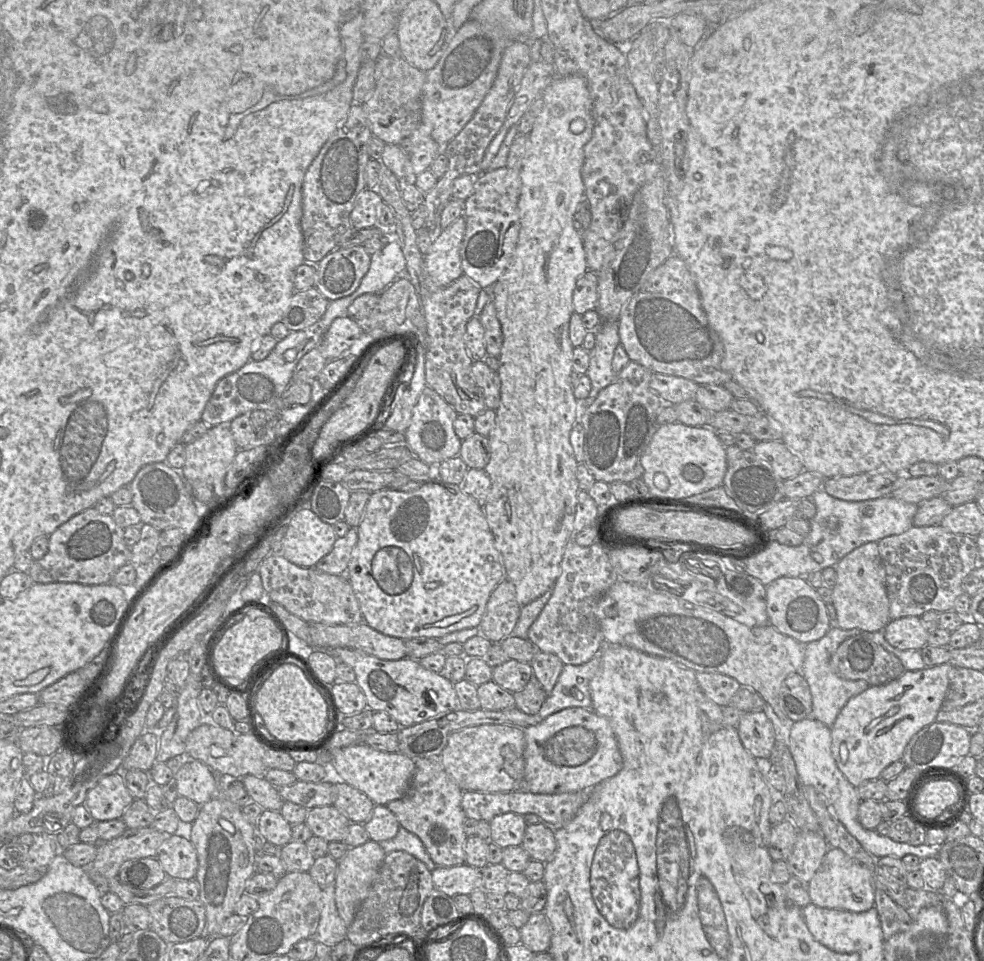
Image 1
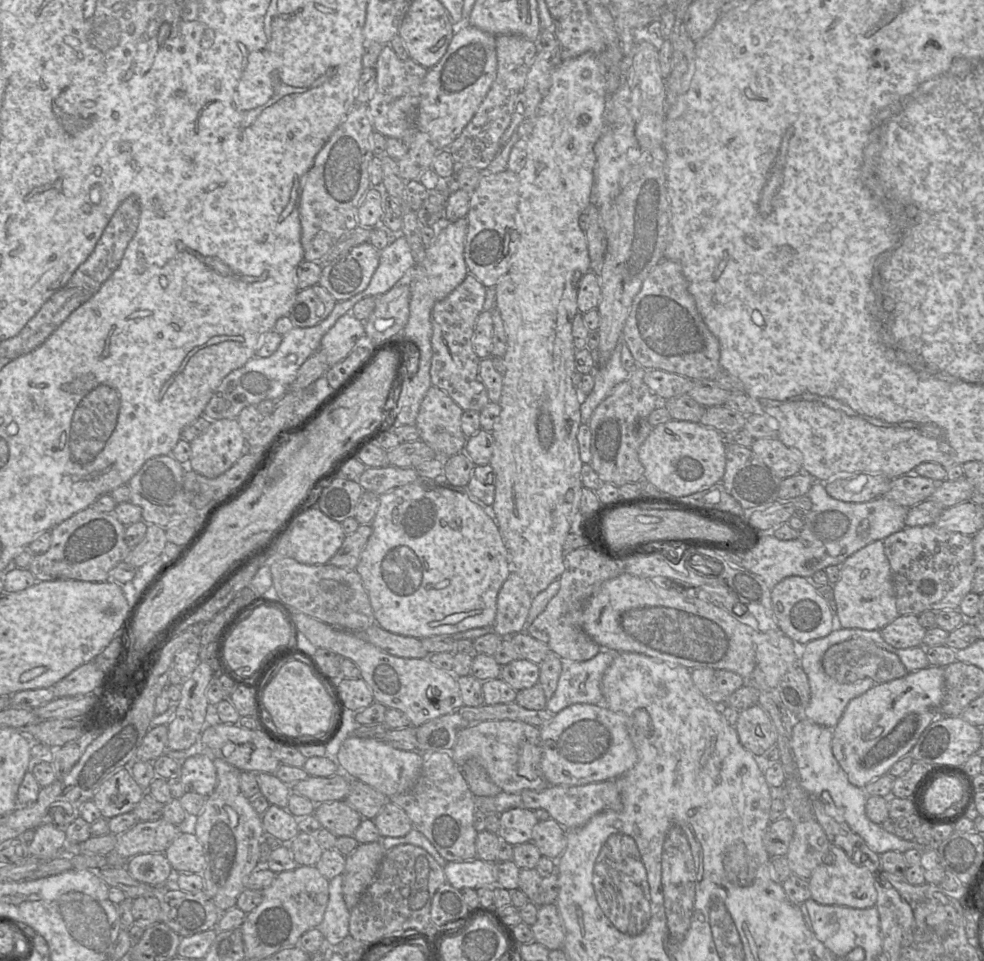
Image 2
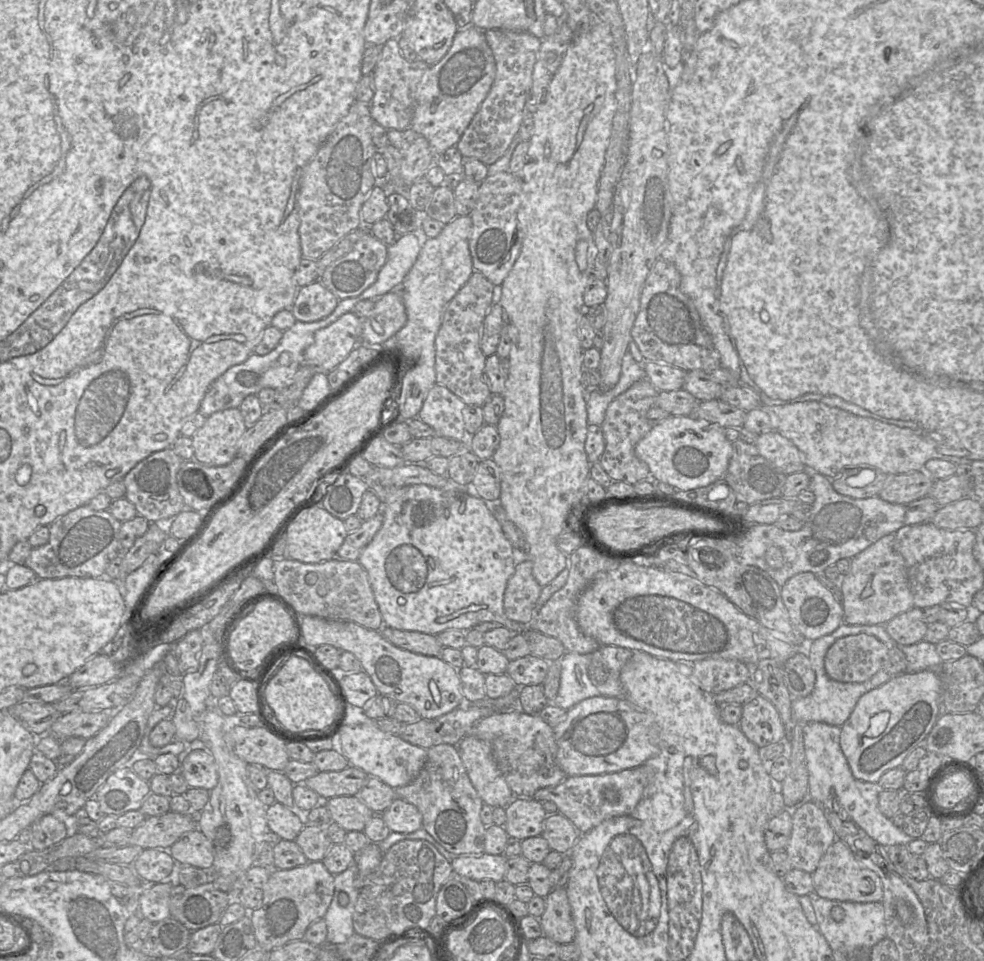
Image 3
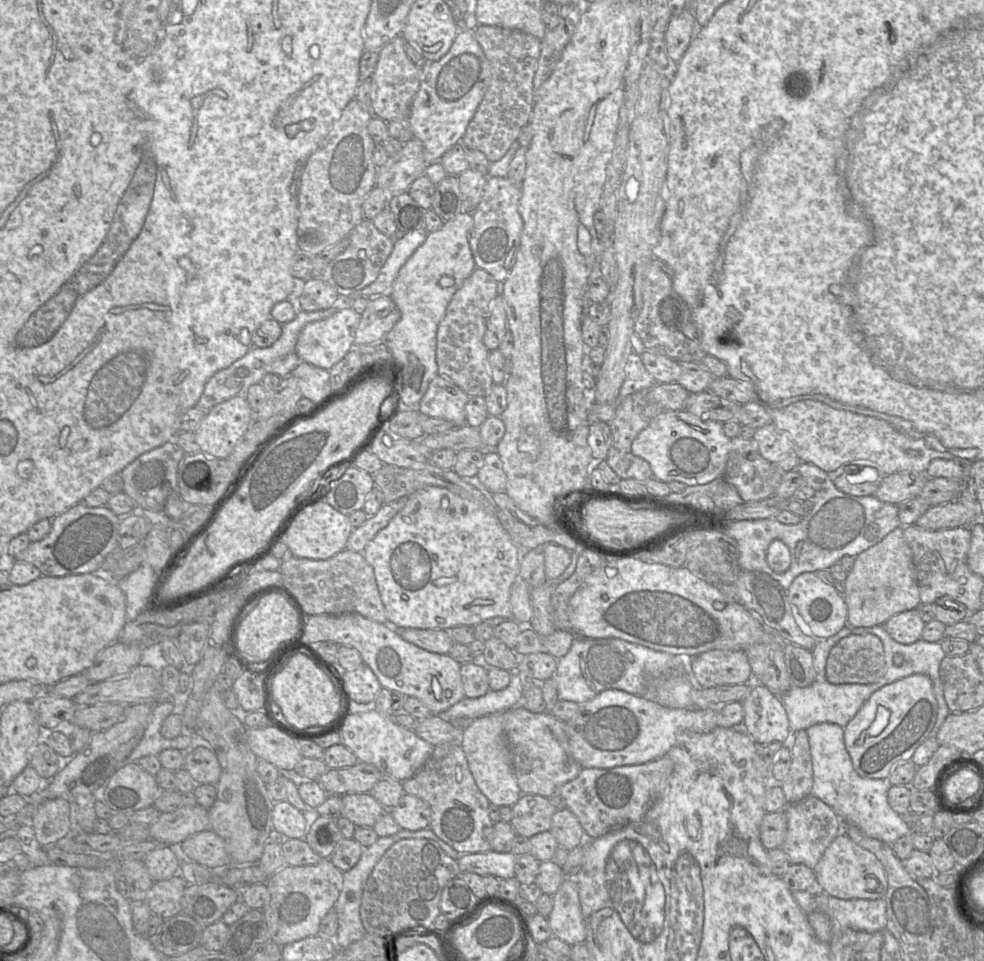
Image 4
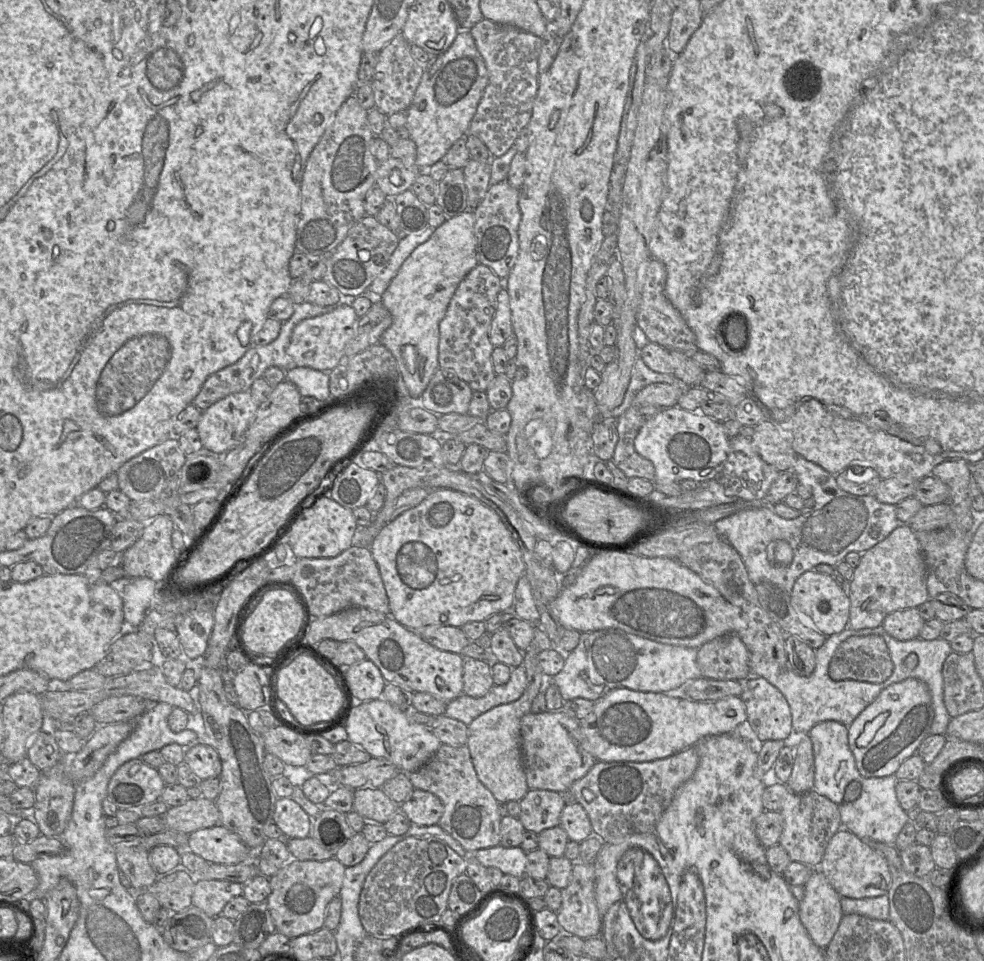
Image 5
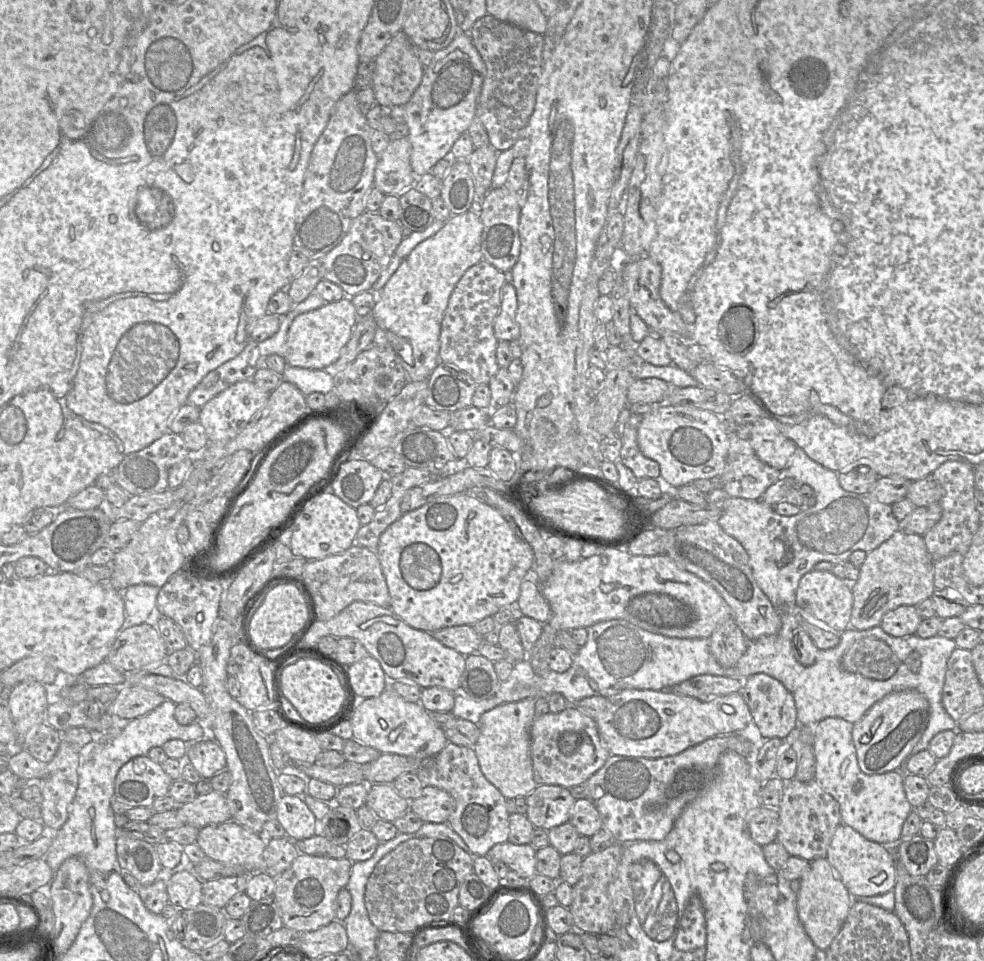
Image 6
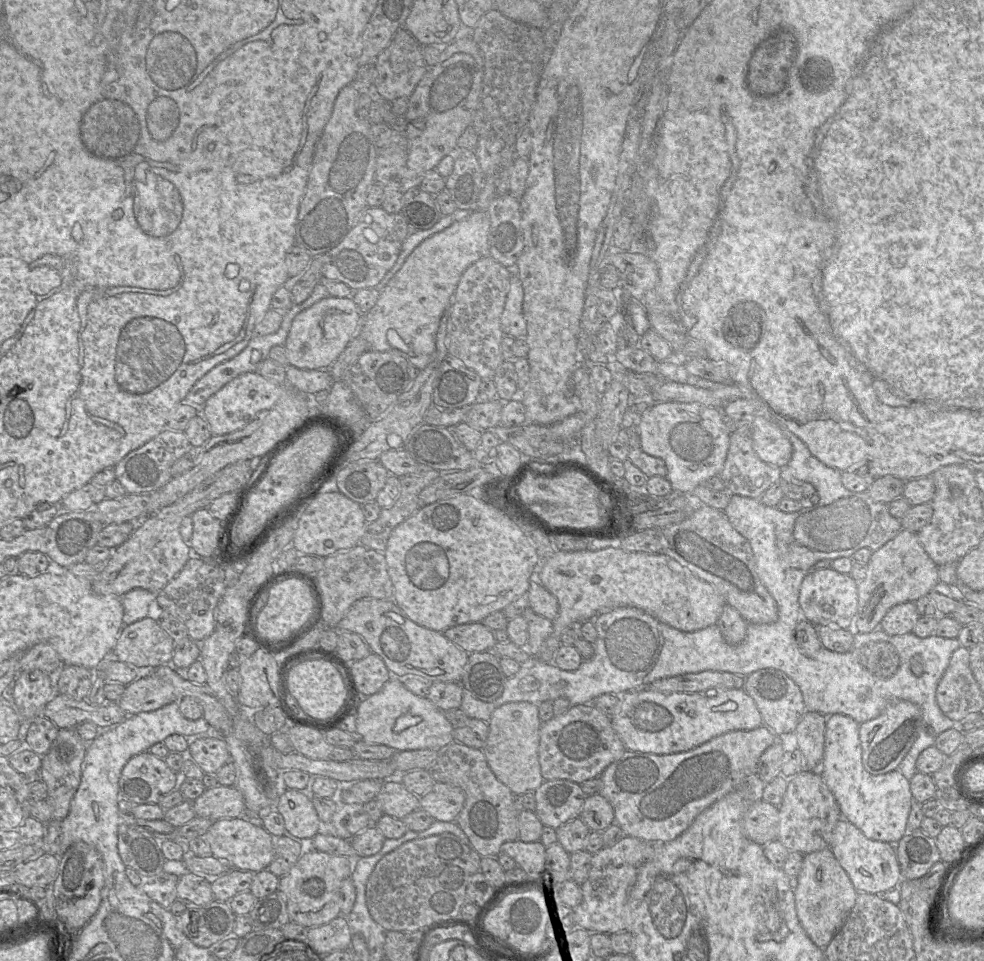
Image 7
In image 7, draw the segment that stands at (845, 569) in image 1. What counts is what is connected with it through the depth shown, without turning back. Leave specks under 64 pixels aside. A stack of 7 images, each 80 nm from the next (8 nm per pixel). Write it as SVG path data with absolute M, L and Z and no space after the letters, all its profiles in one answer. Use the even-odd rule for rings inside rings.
M905 529L880 549L874 551L867 563L866 577L858 582L858 610L854 631L870 633L880 628L887 611L903 602L915 602L928 595L939 582L938 567L924 550L917 533Z

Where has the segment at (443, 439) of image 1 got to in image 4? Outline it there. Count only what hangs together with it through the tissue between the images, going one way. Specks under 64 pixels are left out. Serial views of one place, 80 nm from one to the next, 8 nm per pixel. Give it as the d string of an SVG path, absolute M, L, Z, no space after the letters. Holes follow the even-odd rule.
M437 375L421 399L418 411L429 417L446 419L456 427L461 427L466 424L465 406L469 398L450 379Z

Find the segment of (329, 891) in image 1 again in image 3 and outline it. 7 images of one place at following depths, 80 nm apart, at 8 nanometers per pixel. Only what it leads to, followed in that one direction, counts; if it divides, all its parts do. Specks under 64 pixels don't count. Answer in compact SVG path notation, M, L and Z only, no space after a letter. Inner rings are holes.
M354 860L345 871L334 875L333 898L323 917L327 926L326 942L341 944L355 933L353 913L363 879Z

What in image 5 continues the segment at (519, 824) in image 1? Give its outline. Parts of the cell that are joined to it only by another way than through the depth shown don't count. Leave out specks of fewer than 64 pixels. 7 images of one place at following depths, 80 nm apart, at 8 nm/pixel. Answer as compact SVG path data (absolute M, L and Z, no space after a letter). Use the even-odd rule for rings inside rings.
M529 790L520 800L521 813L518 817L526 831L537 834L560 826L562 810L566 803L561 793L551 790Z

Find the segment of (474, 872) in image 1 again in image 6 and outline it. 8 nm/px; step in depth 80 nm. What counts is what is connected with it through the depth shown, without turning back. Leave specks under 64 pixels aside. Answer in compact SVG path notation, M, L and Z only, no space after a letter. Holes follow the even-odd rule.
M504 842L493 846L486 856L491 861L506 864L511 871L520 877L530 880L536 873L536 852L530 844L516 845Z

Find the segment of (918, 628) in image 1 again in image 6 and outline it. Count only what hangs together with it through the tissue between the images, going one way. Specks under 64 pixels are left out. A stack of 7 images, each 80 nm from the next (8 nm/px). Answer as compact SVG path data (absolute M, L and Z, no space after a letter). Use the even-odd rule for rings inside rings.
M901 605L887 612L879 626L891 636L905 637L916 633L922 619L916 606Z

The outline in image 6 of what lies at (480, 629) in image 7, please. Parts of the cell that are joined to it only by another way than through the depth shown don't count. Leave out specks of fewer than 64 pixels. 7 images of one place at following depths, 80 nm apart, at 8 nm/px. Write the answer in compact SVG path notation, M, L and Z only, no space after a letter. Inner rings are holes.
M471 625L447 627L431 634L443 645L464 656L477 653L483 642L483 636L478 634Z

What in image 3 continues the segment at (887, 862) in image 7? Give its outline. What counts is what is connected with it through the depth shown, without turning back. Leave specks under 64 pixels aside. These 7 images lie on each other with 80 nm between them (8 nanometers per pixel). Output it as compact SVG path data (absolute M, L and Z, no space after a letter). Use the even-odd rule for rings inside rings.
M836 839L828 848L811 875L814 887L813 893L822 898L858 903L882 901L883 886L880 877L855 858L848 845L841 840Z

